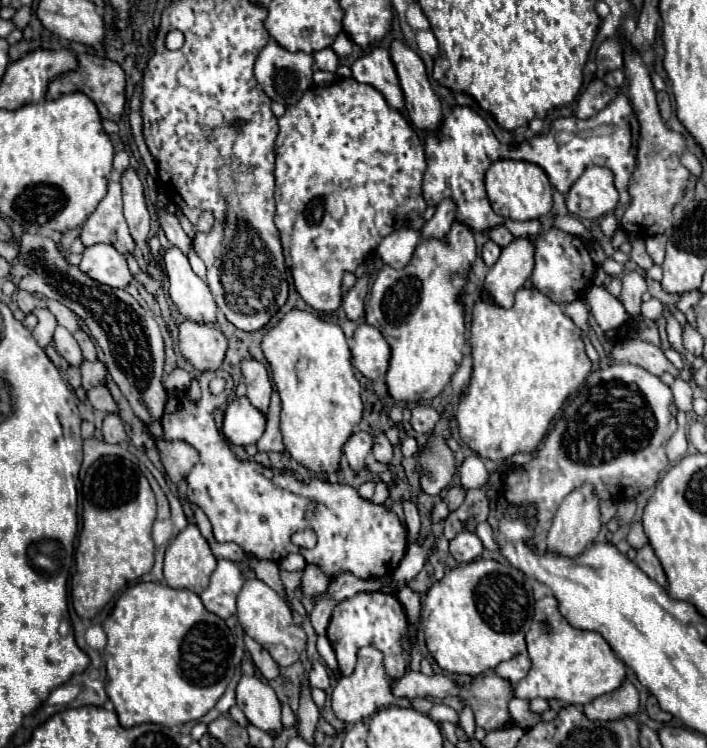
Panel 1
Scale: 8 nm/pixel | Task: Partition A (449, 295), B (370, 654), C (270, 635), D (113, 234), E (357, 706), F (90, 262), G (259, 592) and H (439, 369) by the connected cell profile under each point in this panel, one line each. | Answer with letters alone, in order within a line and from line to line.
A H
B E
C G
D
F

